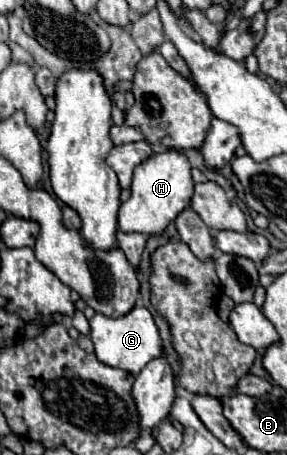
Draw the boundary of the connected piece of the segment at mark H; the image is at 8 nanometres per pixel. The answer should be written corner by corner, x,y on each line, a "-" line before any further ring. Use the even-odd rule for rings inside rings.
165,151
135,167
131,197
119,207
119,231
123,233
141,233
161,235
169,223
189,207
193,195
191,165
181,151

